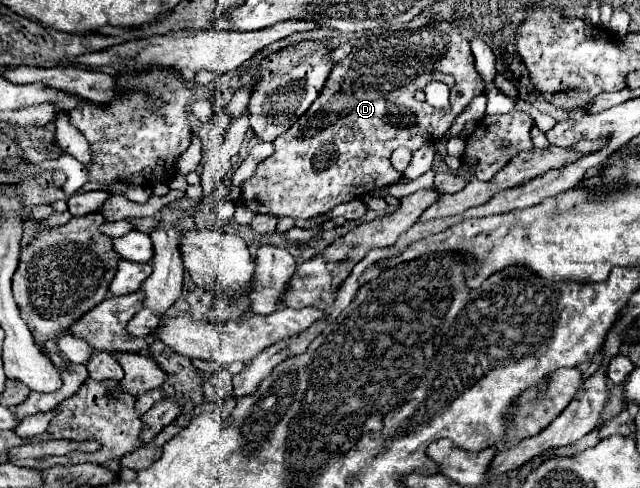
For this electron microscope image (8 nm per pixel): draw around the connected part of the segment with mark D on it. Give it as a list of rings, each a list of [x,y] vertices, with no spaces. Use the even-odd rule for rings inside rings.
[[[434,22],[418,30],[364,34],[352,40],[352,52],[332,68],[318,100],[290,126],[288,132],[274,140],[274,154],[242,184],[244,204],[256,214],[316,218],[342,202],[350,202],[376,188],[392,186],[402,178],[402,174],[390,164],[392,152],[396,148],[408,148],[414,152],[426,144],[442,140],[454,118],[480,92],[484,92],[484,80],[476,72],[470,42],[462,38],[450,22]],[[434,72],[450,74],[456,80],[450,90],[450,108],[446,112],[436,112],[428,102],[414,98],[418,90],[434,80]]]

